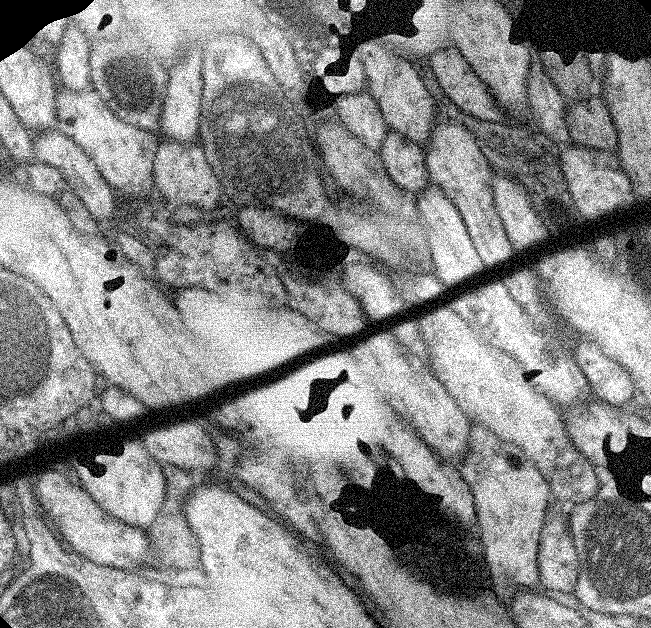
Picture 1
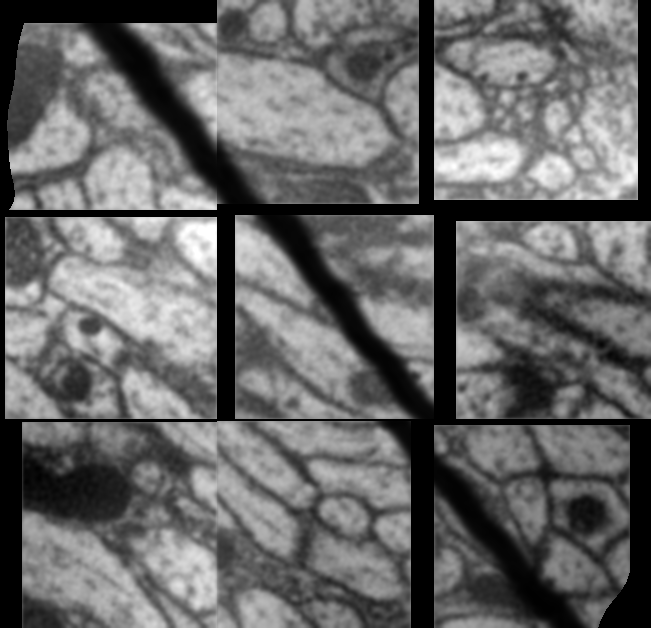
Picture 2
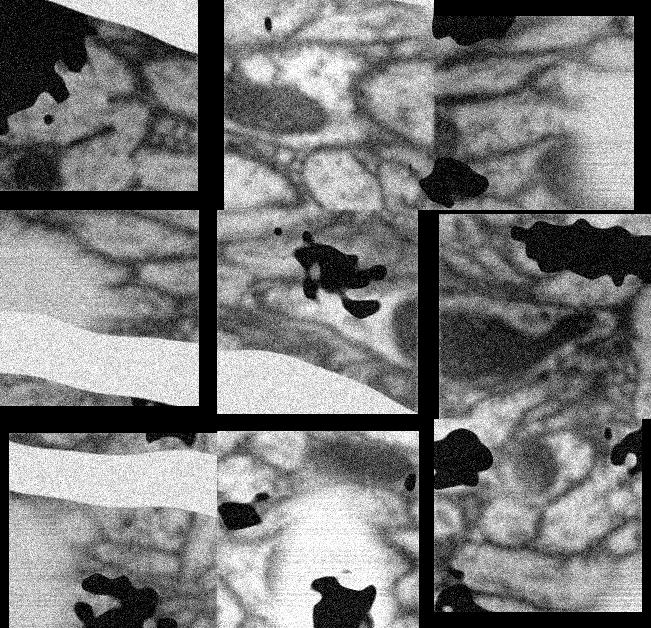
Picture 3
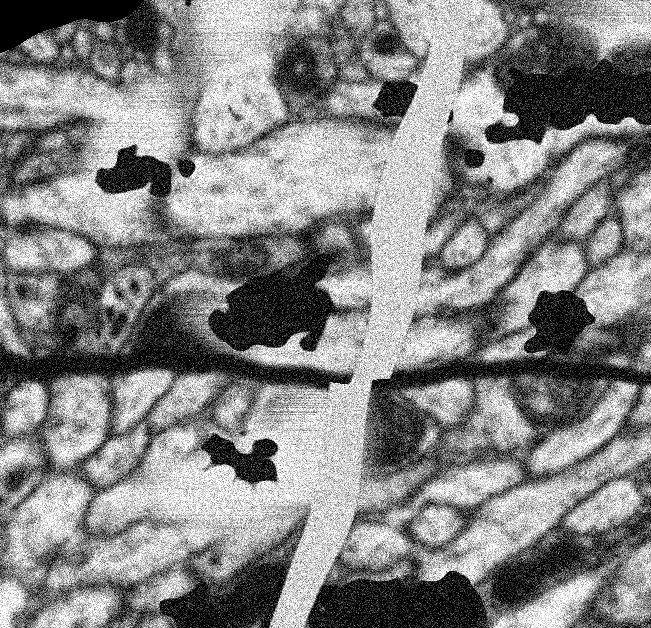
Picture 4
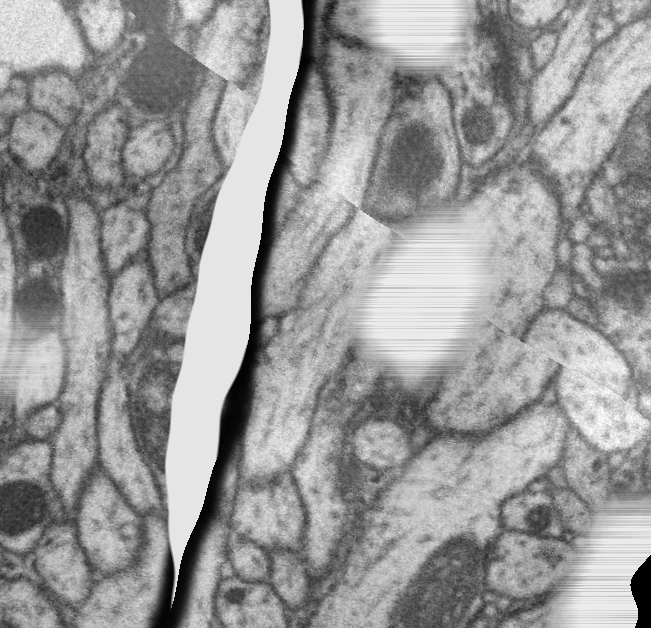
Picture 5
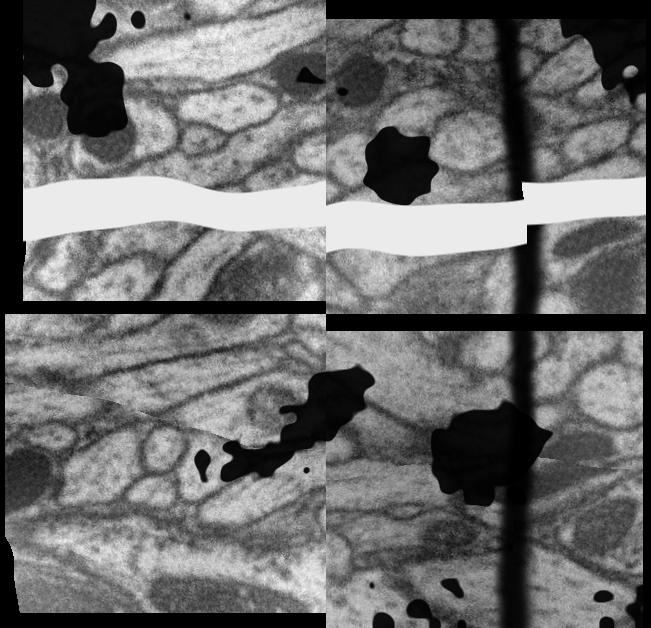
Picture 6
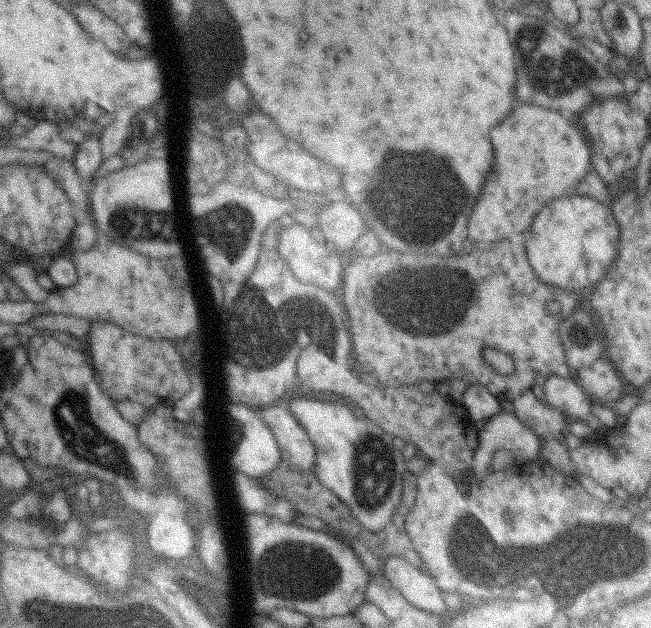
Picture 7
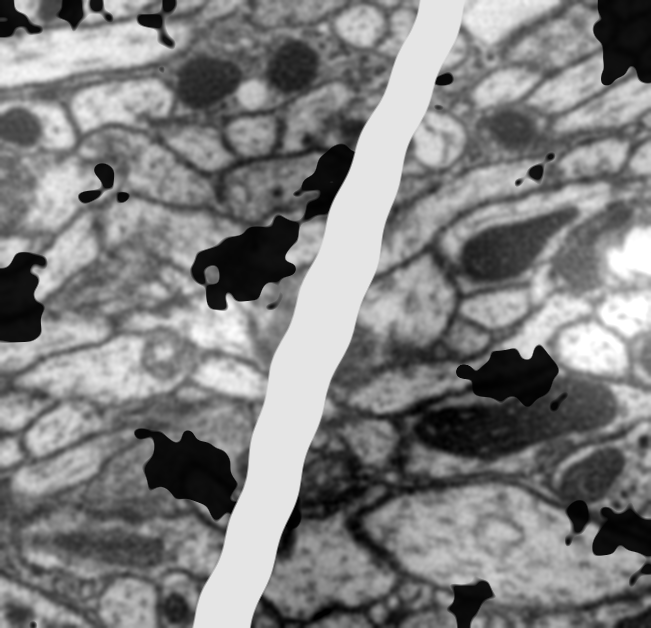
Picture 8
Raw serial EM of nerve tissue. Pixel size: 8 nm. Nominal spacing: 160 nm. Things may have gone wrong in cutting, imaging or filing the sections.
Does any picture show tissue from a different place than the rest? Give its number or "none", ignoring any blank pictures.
7

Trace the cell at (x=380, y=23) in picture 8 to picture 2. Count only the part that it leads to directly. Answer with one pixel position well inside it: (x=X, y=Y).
(x=340, y=620)

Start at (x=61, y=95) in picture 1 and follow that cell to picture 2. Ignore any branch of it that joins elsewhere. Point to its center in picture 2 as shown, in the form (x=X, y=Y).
(x=575, y=442)

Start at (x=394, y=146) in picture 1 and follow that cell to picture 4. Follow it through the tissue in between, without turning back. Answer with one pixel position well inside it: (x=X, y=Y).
(x=439, y=523)

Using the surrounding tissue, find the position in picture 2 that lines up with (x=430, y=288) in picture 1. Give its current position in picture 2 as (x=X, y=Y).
(x=296, y=427)

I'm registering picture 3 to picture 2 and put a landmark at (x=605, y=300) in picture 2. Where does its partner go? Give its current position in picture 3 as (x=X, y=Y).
(x=560, y=376)

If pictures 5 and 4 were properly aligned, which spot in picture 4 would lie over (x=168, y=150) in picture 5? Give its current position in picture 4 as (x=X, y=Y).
(x=367, y=525)

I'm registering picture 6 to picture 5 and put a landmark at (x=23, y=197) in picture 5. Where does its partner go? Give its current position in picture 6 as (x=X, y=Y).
(x=385, y=44)

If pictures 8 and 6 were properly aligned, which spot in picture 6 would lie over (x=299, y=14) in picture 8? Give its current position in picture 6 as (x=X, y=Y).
(x=353, y=32)

